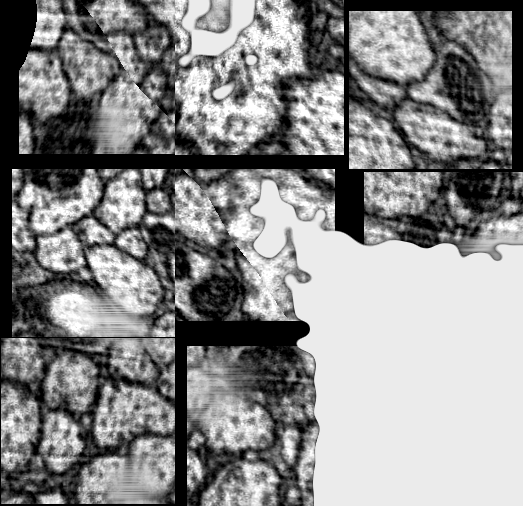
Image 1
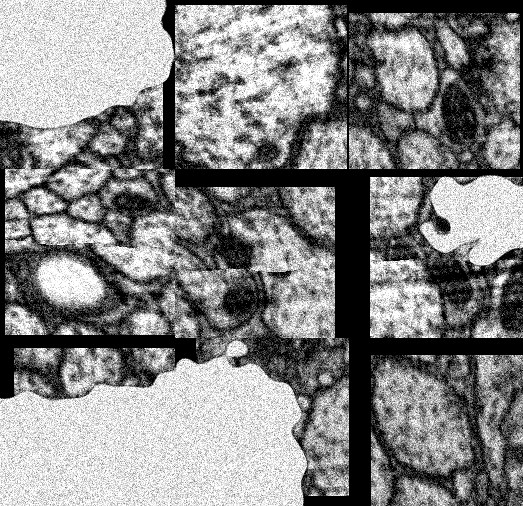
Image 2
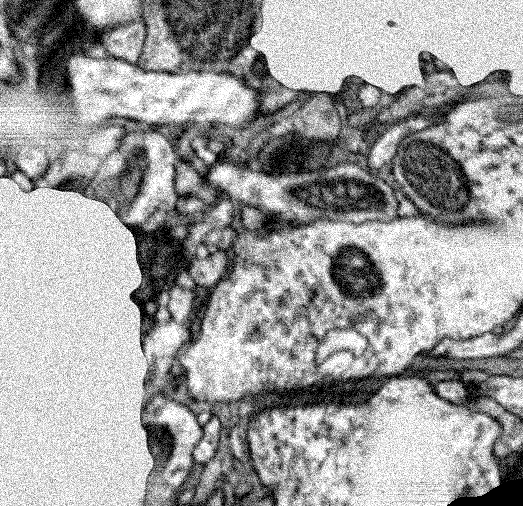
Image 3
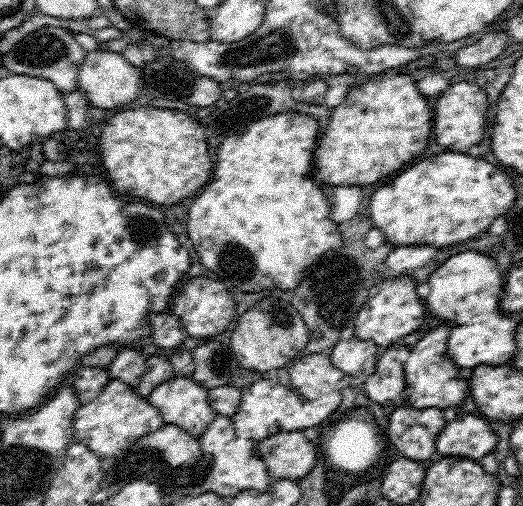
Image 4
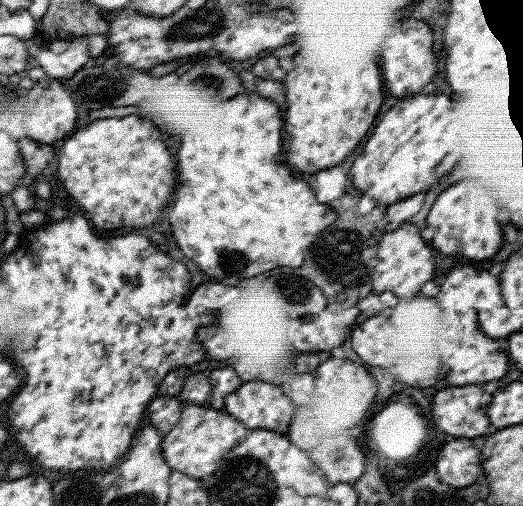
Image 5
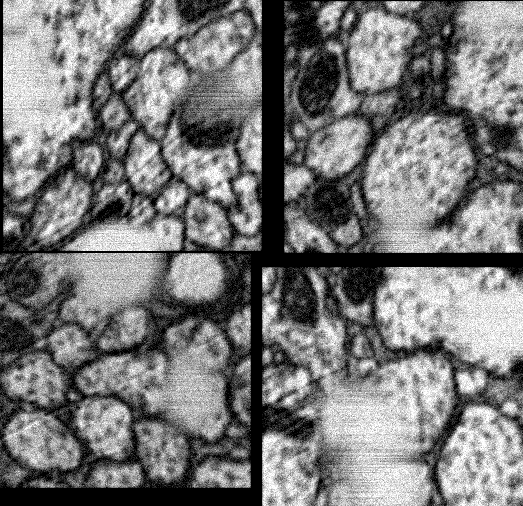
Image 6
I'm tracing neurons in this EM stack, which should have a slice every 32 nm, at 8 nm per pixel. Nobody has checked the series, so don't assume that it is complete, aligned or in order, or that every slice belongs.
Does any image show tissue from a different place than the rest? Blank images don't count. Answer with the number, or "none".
3

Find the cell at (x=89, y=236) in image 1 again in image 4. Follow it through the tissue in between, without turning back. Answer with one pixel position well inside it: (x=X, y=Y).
(x=220, y=440)

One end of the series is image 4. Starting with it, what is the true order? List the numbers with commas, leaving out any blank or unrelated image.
4, 6, 2, 5, 1

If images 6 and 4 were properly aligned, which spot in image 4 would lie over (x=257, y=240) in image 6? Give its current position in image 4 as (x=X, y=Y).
(x=302, y=502)

